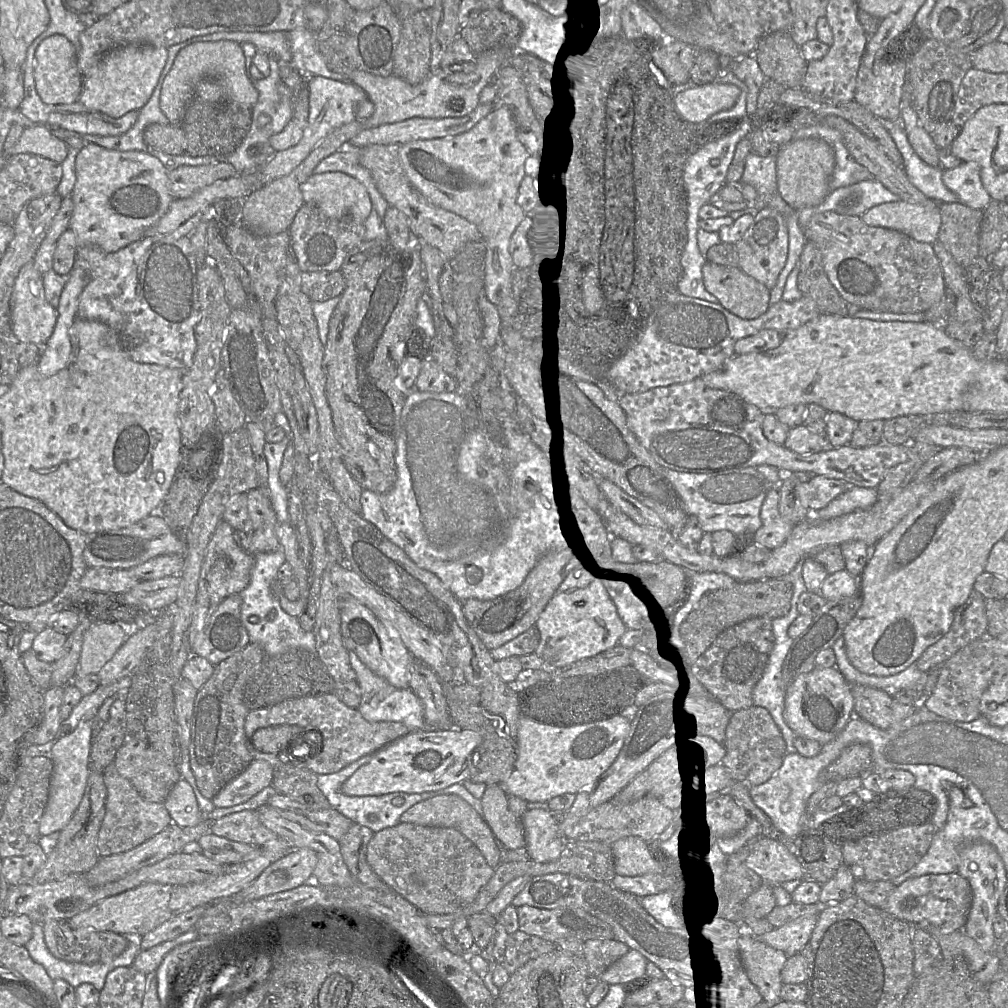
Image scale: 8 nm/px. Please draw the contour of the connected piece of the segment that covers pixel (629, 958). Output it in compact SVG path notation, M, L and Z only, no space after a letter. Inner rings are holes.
M638 951L629 952L613 963L600 976L599 980L609 985L626 984L634 979L646 976L648 960Z

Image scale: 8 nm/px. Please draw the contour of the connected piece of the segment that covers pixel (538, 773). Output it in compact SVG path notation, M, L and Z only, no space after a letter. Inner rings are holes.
M620 715L580 725L546 725L520 716L516 761L501 786L507 794L526 802L548 802L563 794L576 795L589 789L616 760L629 727L629 719Z

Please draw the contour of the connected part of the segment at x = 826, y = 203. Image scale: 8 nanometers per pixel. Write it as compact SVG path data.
M876 178L854 183L831 191L824 201L815 207L798 211L798 222L806 229L811 218L825 211L834 211L849 216L862 216L870 208L901 199L898 195L885 189Z

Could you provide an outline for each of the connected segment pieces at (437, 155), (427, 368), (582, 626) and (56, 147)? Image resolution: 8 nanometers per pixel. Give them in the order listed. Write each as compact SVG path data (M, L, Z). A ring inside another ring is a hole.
M496 105L493 111L491 111L487 116L481 119L473 128L469 131L461 133L459 135L453 137L443 137L443 138L435 138L435 139L424 139L424 140L416 140L412 142L405 143L399 146L399 158L405 172L406 177L409 182L432 204L453 212L469 222L476 225L479 230L482 239L486 244L486 254L484 260L484 285L483 285L483 293L487 297L487 299L498 306L506 297L512 297L512 272L515 268L511 255L509 253L509 241L510 236L515 228L517 221L519 220L519 216L522 214L520 212L518 206L516 205L516 196L518 192L518 188L521 180L525 177L528 172L528 158L527 153L520 143L518 139L518 127L514 120L514 117L510 111L510 109L505 105Z
M430 356L422 358L421 369L414 389L421 392L454 392L457 388L455 377L447 374Z
M574 566L569 570L556 593L540 614L535 626L541 635L535 654L543 660L545 668L563 667L612 649L618 645L620 637L627 629L612 602L605 595L594 569L589 566Z
M36 125L25 128L8 155L35 154L61 164L67 157L68 149L66 142L53 135L47 125Z

